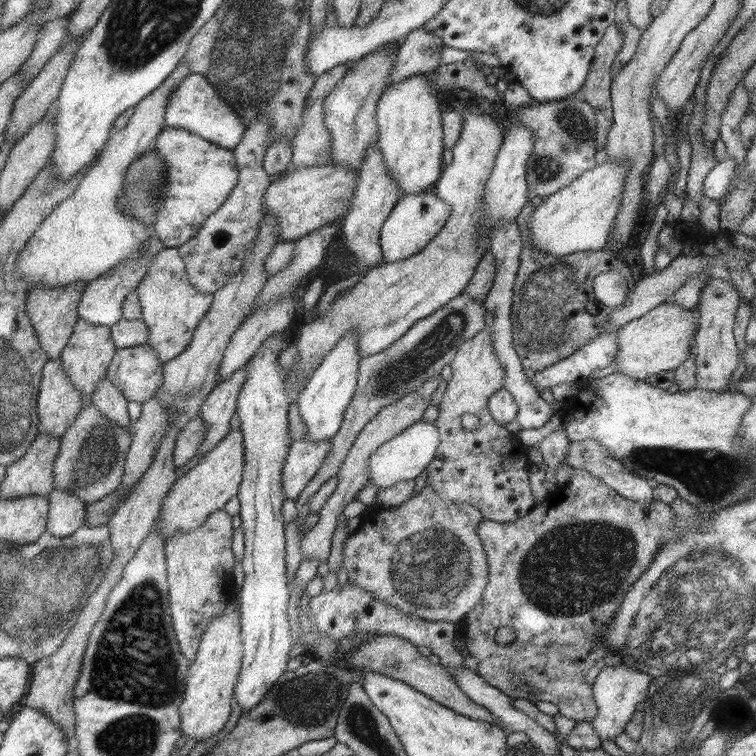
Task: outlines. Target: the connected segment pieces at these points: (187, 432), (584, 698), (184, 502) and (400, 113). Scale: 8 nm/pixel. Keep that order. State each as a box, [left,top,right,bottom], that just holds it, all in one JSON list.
[[173,412,205,468],[463,468,680,721],[157,429,243,539],[376,74,442,199]]

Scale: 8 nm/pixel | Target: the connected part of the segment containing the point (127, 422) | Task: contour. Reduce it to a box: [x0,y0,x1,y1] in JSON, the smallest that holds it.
[90,376,132,433]

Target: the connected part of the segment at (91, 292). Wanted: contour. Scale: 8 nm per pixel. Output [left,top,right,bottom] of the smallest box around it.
[77,233,163,327]

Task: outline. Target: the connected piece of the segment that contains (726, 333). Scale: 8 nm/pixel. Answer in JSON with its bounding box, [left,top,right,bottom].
[693,278,739,392]

